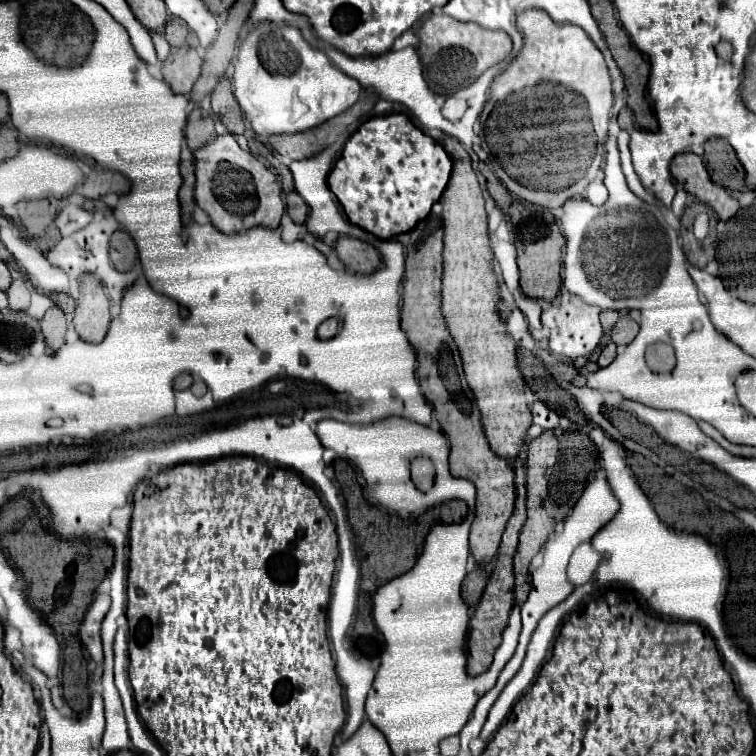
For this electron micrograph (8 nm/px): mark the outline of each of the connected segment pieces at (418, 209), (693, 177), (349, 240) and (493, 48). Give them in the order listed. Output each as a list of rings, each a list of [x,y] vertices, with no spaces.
[[[391,113],[371,117],[349,137],[343,147],[341,159],[335,163],[329,175],[329,187],[343,205],[351,223],[363,227],[379,239],[391,239],[399,233],[411,231],[431,213],[431,207],[439,201],[445,185],[449,183],[451,171],[453,159],[443,149],[443,145],[417,129],[405,113]]]
[[[679,153],[671,161],[673,177],[683,183],[685,191],[693,193],[699,201],[713,207],[713,211],[721,217],[721,221],[731,219],[739,211],[739,203],[733,199],[731,191],[713,183],[705,163],[695,153]]]
[[[339,237],[335,253],[345,267],[355,273],[373,273],[379,267],[379,251],[355,237]]]
[[[433,15],[417,31],[417,53],[423,63],[423,77],[435,93],[449,95],[469,87],[485,69],[497,65],[511,53],[511,37],[505,31],[489,31],[477,23],[463,23],[449,15]]]

